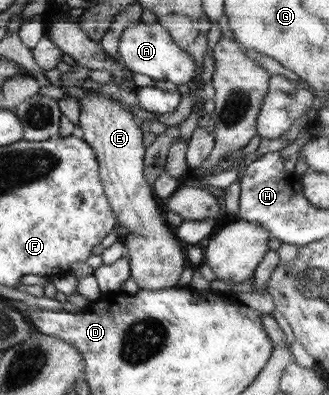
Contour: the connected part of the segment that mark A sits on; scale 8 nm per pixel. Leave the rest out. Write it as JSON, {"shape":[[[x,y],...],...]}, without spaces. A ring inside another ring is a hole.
{"shape":[[[158,23],[132,24],[122,30],[118,43],[121,61],[134,73],[143,73],[153,80],[171,81],[176,85],[190,85],[196,71],[196,61],[183,49],[180,49],[163,25]]]}

